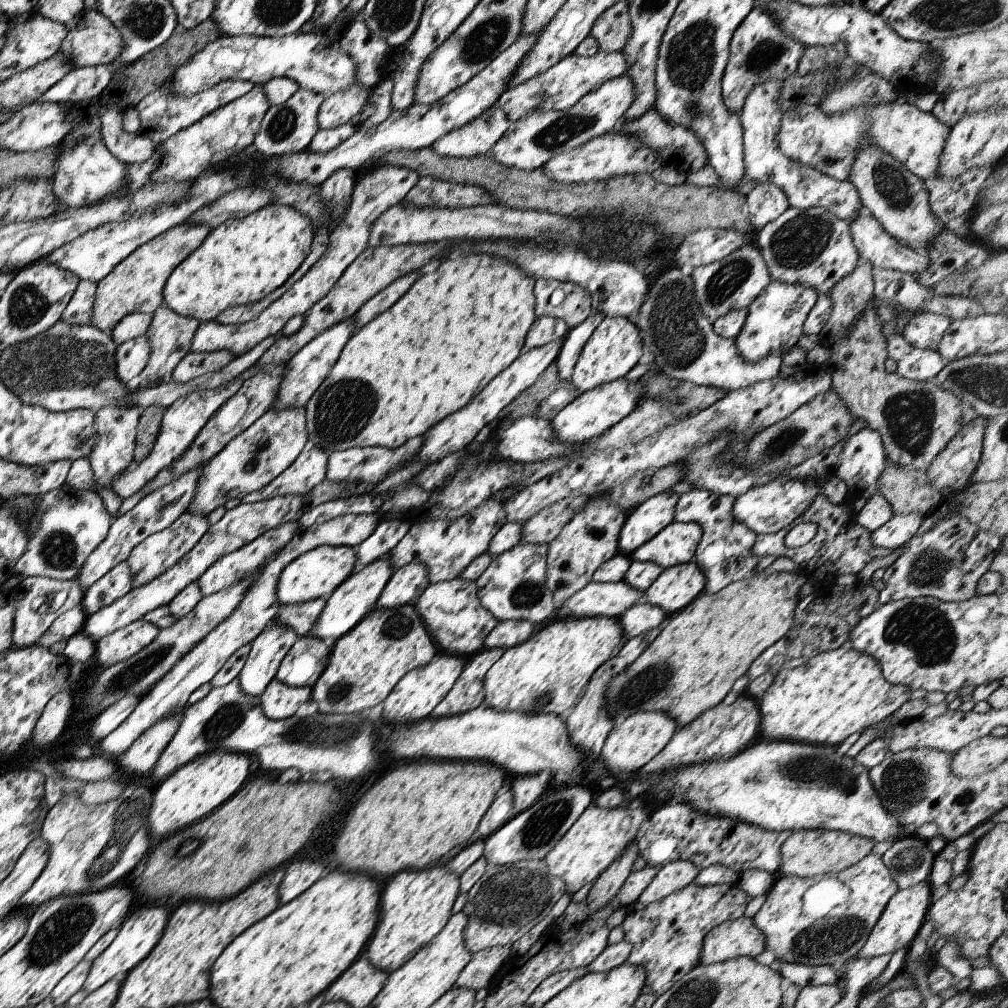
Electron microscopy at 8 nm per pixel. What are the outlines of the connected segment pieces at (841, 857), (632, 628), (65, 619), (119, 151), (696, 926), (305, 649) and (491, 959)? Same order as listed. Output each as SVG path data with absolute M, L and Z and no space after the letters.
M802 829L794 831L781 846L781 865L778 875L821 877L823 874L839 873L860 862L876 844L875 840L846 831Z
M645 600L638 601L619 617L623 628L624 639L631 639L638 635L660 629L663 623L668 622L669 615L659 606L654 606Z
M80 604L61 614L40 636L37 644L50 649L53 644L68 640L74 633L80 632L85 626L86 614Z
M109 105L102 107L100 112L104 144L120 162L139 163L150 158L156 148L155 142L136 133L127 133L123 127L121 108Z
M690 883L661 901L649 905L643 905L639 900L632 903L621 924L624 939L633 944L626 963L642 965L647 974L645 984L657 995L664 994L699 965L704 937L710 930L727 920L741 917L751 899L738 884L700 886Z
M304 635L292 645L288 654L282 659L275 677L280 682L293 687L309 686L312 689L320 675L324 672L330 653L331 648L322 639Z
M511 945L493 946L473 953L471 961L460 973L454 987L472 989L475 994L481 988L489 988L501 966L508 960L510 949Z

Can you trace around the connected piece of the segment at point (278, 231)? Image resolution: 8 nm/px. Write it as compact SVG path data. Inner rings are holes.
M282 204L266 205L244 218L223 222L213 228L206 240L168 277L163 290L164 304L182 316L204 322L214 321L221 312L233 306L257 303L280 288L298 270L310 254L315 235L308 215Z

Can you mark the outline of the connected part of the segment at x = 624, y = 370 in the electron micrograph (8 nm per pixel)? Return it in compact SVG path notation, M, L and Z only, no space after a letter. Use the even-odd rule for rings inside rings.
M605 316L586 341L575 364L571 383L581 392L624 378L640 360L642 343L639 328L627 317Z

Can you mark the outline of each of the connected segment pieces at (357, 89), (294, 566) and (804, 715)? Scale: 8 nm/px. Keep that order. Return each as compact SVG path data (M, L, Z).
M360 82L326 97L318 111L319 128L333 129L344 123L355 122L368 98L369 87Z
M320 545L293 560L278 579L277 597L282 605L308 602L331 595L355 570L357 552L353 546Z
M843 644L837 649L818 654L816 658L811 658L796 668L779 670L765 695L757 700L761 716L759 728L766 738L838 746L850 734L864 732L874 724L878 725L898 710L904 702L908 702L910 696L912 690L907 686L890 684L884 678L881 664L874 655Z

